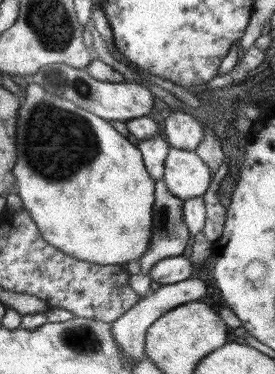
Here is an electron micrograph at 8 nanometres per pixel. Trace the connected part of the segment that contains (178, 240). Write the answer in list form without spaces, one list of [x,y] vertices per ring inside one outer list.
[[[163,178],[155,182],[154,196],[152,236],[147,252],[140,259],[141,271],[147,275],[158,261],[182,256],[190,235],[184,220],[184,201],[169,193]]]

